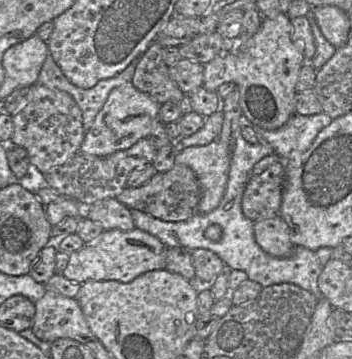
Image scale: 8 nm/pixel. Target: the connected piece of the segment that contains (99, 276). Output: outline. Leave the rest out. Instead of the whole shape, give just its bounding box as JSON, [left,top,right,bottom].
[62,227,167,284]

